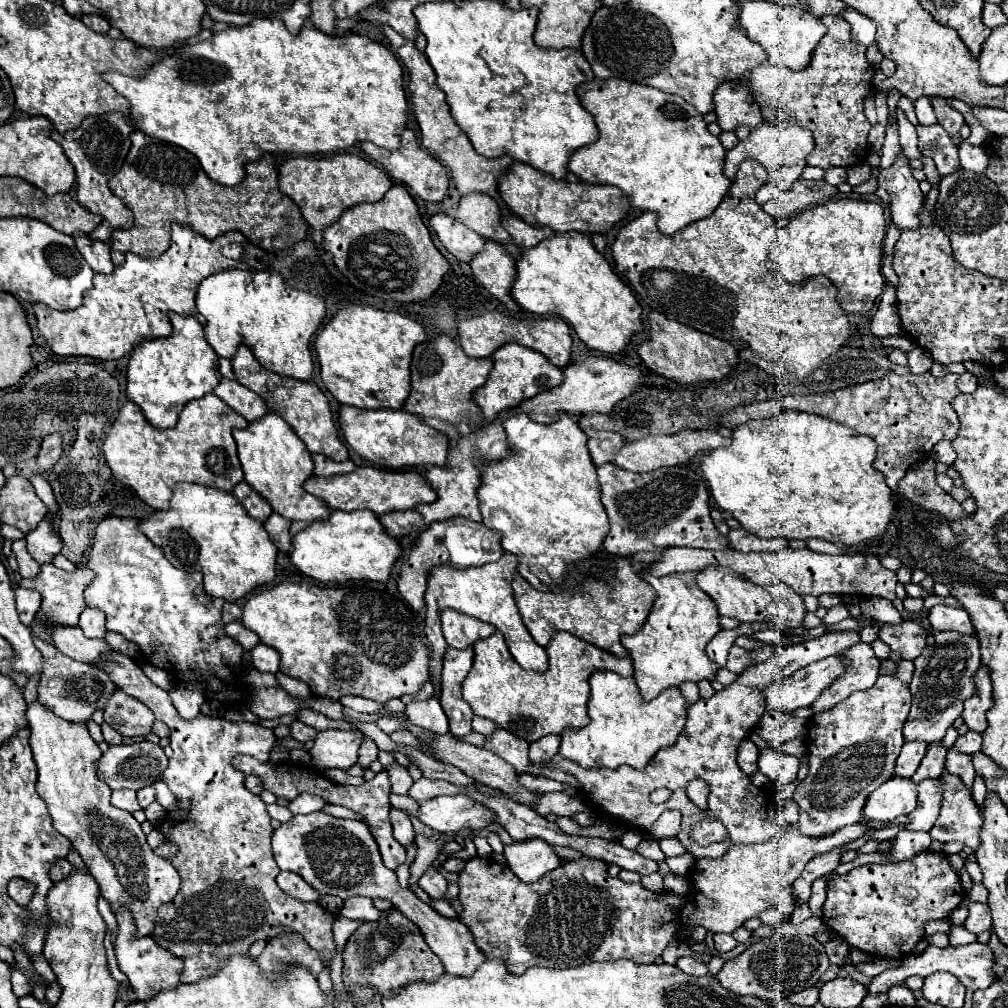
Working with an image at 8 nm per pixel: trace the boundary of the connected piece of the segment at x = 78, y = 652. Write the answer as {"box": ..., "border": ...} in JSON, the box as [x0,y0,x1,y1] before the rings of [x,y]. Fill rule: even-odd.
{"box":[48,623,112,663],"border":[[[50,623],[48,631],[50,631],[52,643],[58,651],[62,651],[64,655],[68,655],[76,661],[82,661],[82,663],[96,663],[100,659],[100,655],[112,651],[104,639],[84,637],[80,627],[64,627],[64,625]]]}

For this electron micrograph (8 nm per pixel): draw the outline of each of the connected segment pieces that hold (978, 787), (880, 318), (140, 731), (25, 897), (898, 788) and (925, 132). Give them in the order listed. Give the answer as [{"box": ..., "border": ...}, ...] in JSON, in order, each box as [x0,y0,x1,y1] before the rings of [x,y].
[{"box":[972,775,988,809],"border":[[[976,775],[976,779],[974,779],[974,787],[972,787],[972,795],[974,795],[974,801],[976,801],[978,809],[982,807],[986,793],[988,793],[988,791],[986,791],[986,787],[984,787],[984,779],[980,779],[980,775]]]},{"box":[870,281,902,337],"border":[[[890,281],[884,283],[884,293],[880,295],[880,305],[870,327],[876,337],[888,337],[902,331],[898,319],[898,307],[896,307],[896,289]]]},{"box":[104,691,154,737],"border":[[[114,691],[104,707],[104,723],[114,727],[122,737],[144,737],[152,729],[154,715],[130,695]]]},{"box":[8,879,36,905],"border":[[[12,879],[8,883],[8,895],[18,905],[28,905],[30,899],[32,899],[32,895],[34,895],[34,891],[36,891],[36,887],[30,881],[26,881],[26,879]]]},{"box":[864,777,918,821],"border":[[[892,777],[880,785],[864,807],[864,817],[872,821],[894,821],[900,815],[908,815],[916,809],[918,789],[910,779]]]},{"box":[918,125,960,175],"border":[[[918,125],[918,149],[924,157],[934,159],[938,173],[950,175],[960,169],[958,145],[952,143],[952,137],[940,125]]]}]

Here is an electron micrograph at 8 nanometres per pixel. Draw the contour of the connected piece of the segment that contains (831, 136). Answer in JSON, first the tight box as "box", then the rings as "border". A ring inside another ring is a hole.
{"box":[750,15,874,167],"border":[[[824,15],[822,23],[828,27],[820,47],[812,55],[812,63],[804,71],[788,71],[786,67],[758,65],[750,71],[750,85],[764,107],[764,117],[772,125],[798,123],[814,133],[814,153],[808,157],[808,165],[852,167],[866,159],[870,123],[864,115],[864,97],[870,91],[874,69],[864,57],[866,47],[858,45],[850,37],[850,23],[838,15]]]}

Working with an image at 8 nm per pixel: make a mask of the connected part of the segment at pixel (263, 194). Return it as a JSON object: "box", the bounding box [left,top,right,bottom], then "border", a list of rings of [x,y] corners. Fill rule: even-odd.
{"box":[110,131,306,265],"border":[[[142,131],[130,135],[132,147],[126,161],[110,179],[110,189],[134,213],[134,227],[112,235],[112,263],[122,265],[126,253],[136,253],[144,259],[158,257],[170,247],[170,227],[174,221],[192,225],[208,239],[216,239],[228,231],[240,231],[250,243],[266,251],[284,249],[306,235],[306,221],[290,197],[278,189],[278,173],[270,153],[264,153],[258,163],[246,167],[246,177],[234,187],[212,181],[198,159],[182,147],[148,137]]]}

